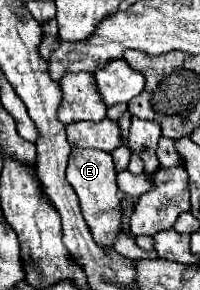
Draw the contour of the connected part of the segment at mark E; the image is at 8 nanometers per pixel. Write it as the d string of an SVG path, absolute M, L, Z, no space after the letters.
M71 147L71 157L69 157L69 167L67 167L67 181L75 189L83 217L95 237L97 243L111 247L115 241L115 235L121 229L121 193L115 181L115 165L113 157L107 151L101 149L87 149L87 147Z

